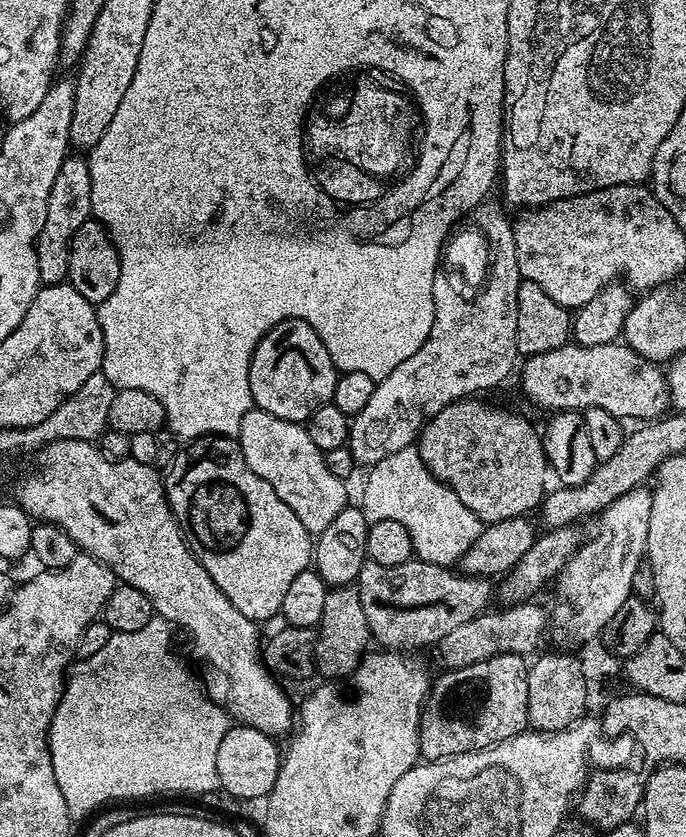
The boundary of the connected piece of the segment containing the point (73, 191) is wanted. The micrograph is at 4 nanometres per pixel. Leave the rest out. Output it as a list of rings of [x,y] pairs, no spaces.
[[[69,154],[65,156],[62,166],[54,178],[54,186],[50,186],[50,199],[46,201],[46,223],[36,239],[36,253],[38,254],[38,274],[41,285],[62,284],[68,278],[68,248],[72,245],[72,236],[92,216],[92,203],[90,202],[90,170],[88,161],[83,155]]]

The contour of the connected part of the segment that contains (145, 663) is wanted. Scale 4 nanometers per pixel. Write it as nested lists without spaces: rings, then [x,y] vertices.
[[[154,618],[142,626],[142,630],[113,632],[106,646],[98,653],[85,660],[77,659],[66,676],[64,697],[56,708],[52,724],[48,728],[48,749],[52,755],[54,778],[62,790],[68,812],[74,818],[88,816],[95,808],[103,806],[107,800],[140,800],[143,796],[160,796],[163,792],[212,792],[217,791],[218,745],[230,727],[230,717],[215,699],[209,698],[202,691],[201,685],[184,669],[184,664],[172,653],[172,632],[169,621]]]

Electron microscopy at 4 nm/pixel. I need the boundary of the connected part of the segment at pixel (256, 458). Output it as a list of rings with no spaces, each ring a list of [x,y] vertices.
[[[253,406],[242,418],[242,426],[238,433],[238,443],[246,458],[246,466],[258,474],[270,486],[274,486],[274,494],[298,514],[298,522],[306,526],[306,530],[318,534],[338,518],[343,508],[349,507],[348,484],[339,480],[324,461],[324,453],[314,446],[307,427],[295,424],[282,418],[274,418],[274,414],[266,414],[266,410]]]

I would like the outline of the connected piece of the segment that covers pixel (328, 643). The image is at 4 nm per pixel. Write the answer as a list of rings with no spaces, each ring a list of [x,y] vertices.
[[[352,586],[329,589],[322,618],[316,627],[315,664],[319,677],[326,680],[342,680],[351,676],[359,667],[371,647],[372,639],[362,610],[359,591]]]

